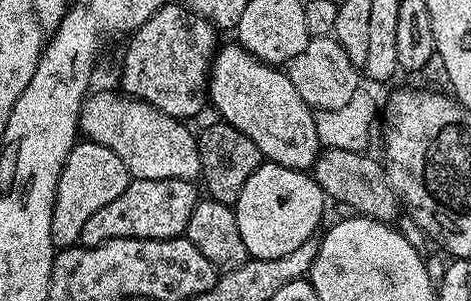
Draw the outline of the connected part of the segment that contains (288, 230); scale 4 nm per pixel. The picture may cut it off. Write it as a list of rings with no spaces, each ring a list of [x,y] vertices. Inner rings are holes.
[[[261,163],[260,168],[246,178],[246,186],[242,186],[242,194],[238,194],[234,205],[238,234],[242,234],[242,242],[246,242],[249,257],[254,260],[282,258],[282,254],[298,250],[302,242],[317,235],[316,227],[324,216],[324,204],[324,191],[308,172]]]

